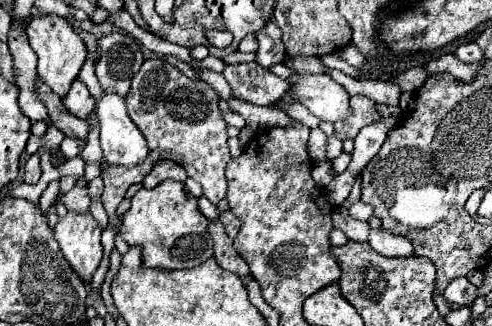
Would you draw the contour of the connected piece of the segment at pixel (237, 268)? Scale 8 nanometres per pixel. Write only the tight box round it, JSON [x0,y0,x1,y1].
[208,222,250,286]

